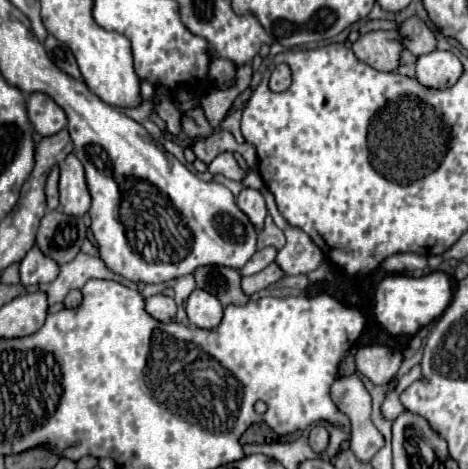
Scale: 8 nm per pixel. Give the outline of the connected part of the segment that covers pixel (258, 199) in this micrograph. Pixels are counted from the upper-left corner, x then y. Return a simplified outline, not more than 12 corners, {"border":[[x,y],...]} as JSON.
{"border":[[244,188],[238,208],[260,232],[268,214],[262,192]]}

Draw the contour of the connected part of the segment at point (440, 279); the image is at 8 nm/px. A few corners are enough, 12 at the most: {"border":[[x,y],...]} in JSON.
{"border":[[444,272],[386,276],[374,316],[414,336],[452,300]]}

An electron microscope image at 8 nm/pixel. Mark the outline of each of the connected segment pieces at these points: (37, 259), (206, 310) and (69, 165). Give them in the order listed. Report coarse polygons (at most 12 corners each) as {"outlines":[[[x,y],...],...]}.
{"outlines":[[[36,246],[20,262],[24,286],[52,282],[58,264]],[[194,288],[186,314],[198,328],[216,328],[222,304],[210,292]],[[74,154],[60,166],[60,210],[84,216],[90,202]]]}

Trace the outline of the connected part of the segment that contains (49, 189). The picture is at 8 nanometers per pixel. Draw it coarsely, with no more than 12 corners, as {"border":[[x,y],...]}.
{"border":[[58,168],[46,180],[46,202],[58,208]]}

